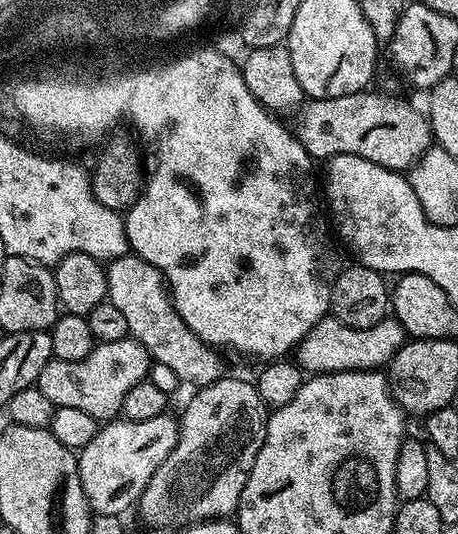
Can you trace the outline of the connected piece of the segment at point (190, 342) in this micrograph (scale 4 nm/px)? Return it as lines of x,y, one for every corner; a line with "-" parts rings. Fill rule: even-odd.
118,255
111,265
105,266
106,296
124,315
128,331
134,340
149,351
151,358
158,361
170,373
175,373
182,381
191,381
194,387
211,385
223,376
222,361
215,348
205,345
180,319
174,303
162,279
162,272
152,263
133,255

